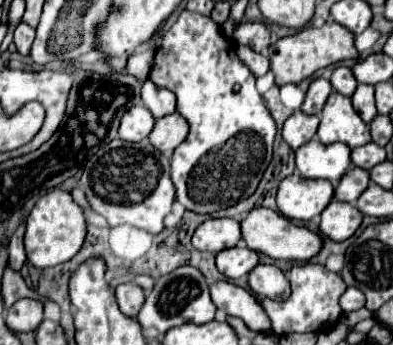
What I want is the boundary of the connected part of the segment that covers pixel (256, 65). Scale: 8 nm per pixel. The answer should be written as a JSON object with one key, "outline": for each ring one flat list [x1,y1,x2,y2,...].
{"outline":[[239,45,237,55,251,69,255,77,261,77,269,71,269,59,263,53,255,53,253,49,247,49,247,45]]}

